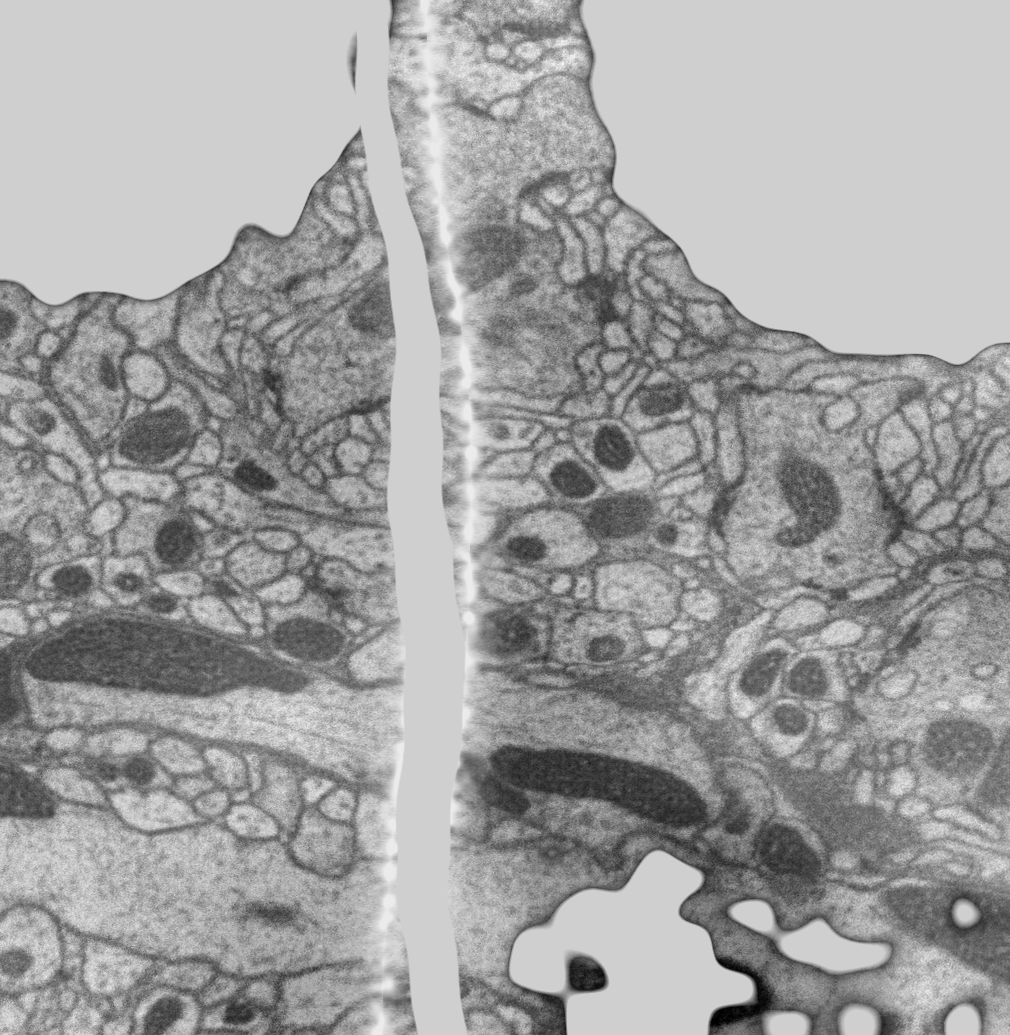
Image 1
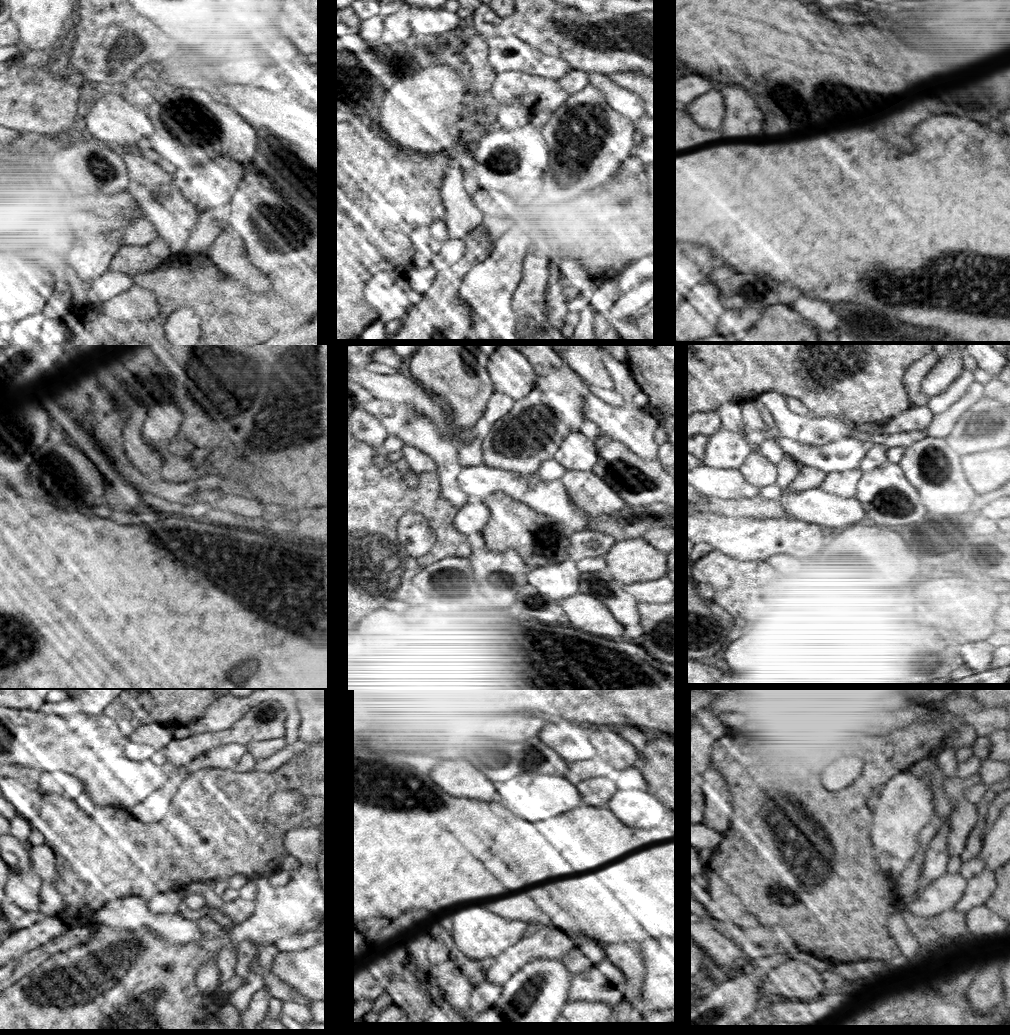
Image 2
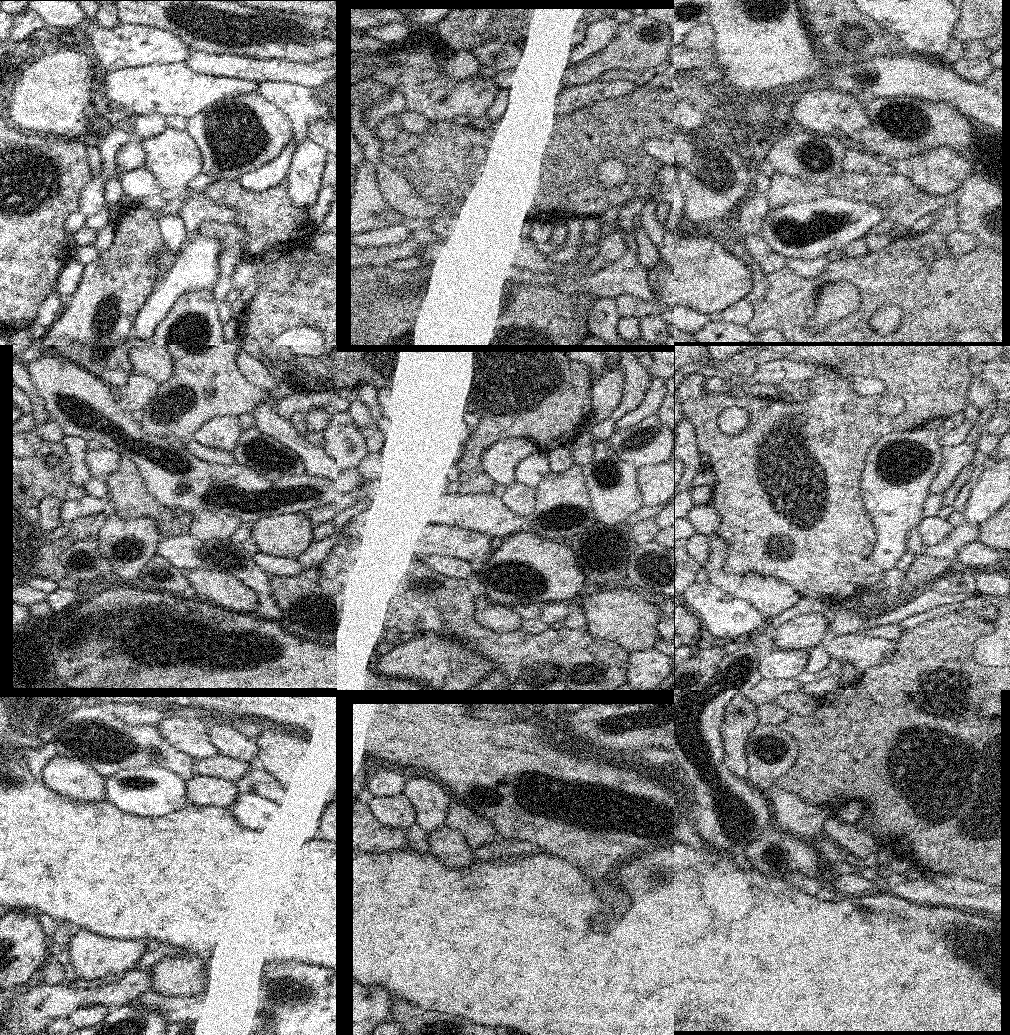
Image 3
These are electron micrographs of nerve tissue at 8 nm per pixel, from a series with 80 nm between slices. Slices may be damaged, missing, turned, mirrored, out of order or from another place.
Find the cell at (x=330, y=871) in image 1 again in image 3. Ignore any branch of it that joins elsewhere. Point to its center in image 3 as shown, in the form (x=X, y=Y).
(x=358, y=830)

